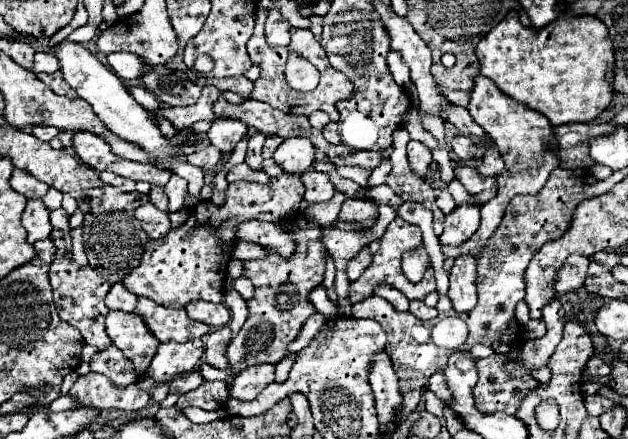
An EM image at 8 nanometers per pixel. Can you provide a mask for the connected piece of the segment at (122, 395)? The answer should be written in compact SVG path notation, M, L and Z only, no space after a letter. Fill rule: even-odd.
M89 372L85 376L79 376L79 380L69 390L73 398L81 398L81 402L91 404L99 410L125 410L125 412L139 412L149 402L149 392L141 390L137 384L129 386L117 386L113 380L105 378L103 374Z

